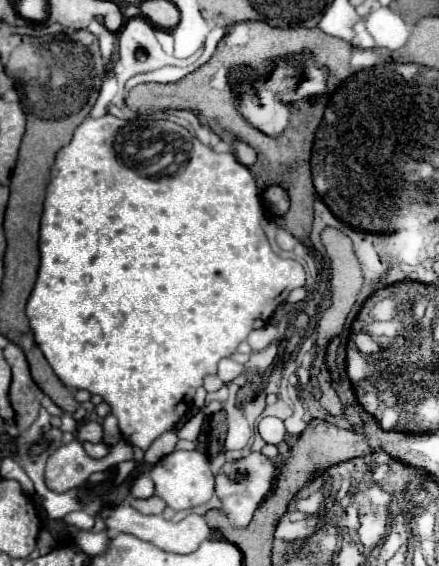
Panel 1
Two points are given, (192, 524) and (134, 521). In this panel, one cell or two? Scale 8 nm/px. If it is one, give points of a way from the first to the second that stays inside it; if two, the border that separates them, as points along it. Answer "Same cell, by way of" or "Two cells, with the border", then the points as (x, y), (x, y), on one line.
Same cell, by way of (186, 526)

